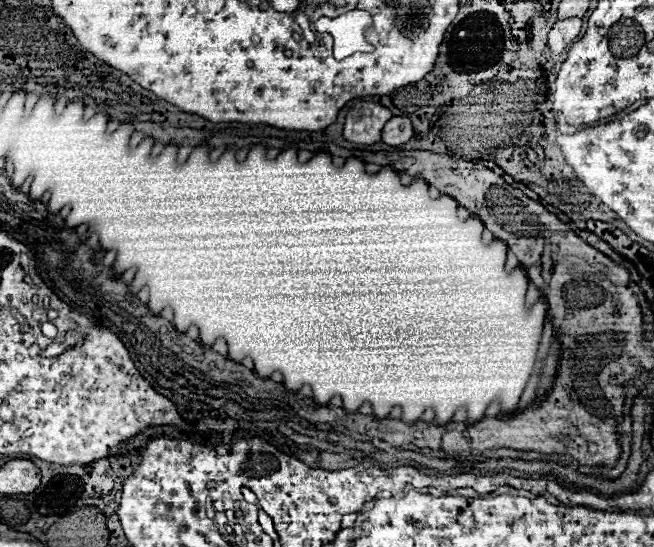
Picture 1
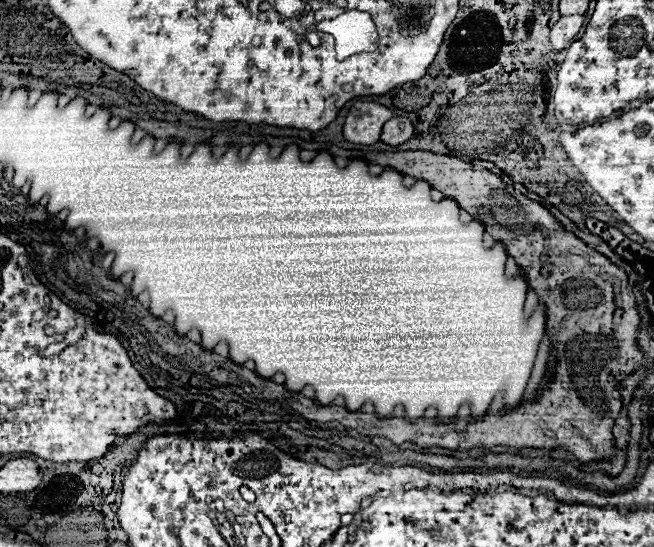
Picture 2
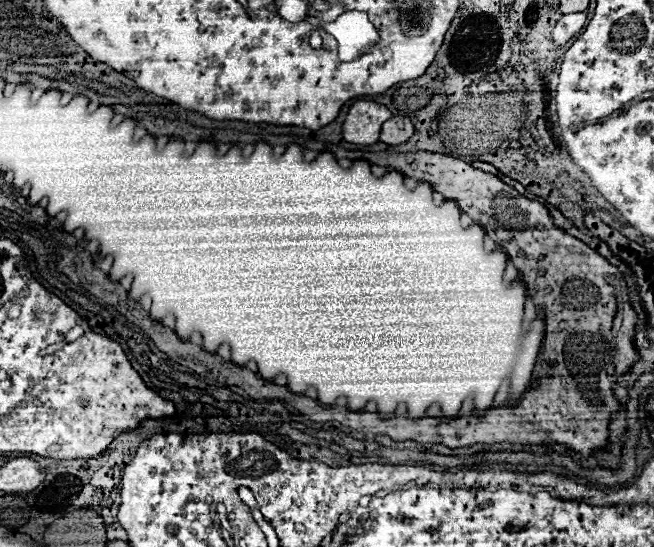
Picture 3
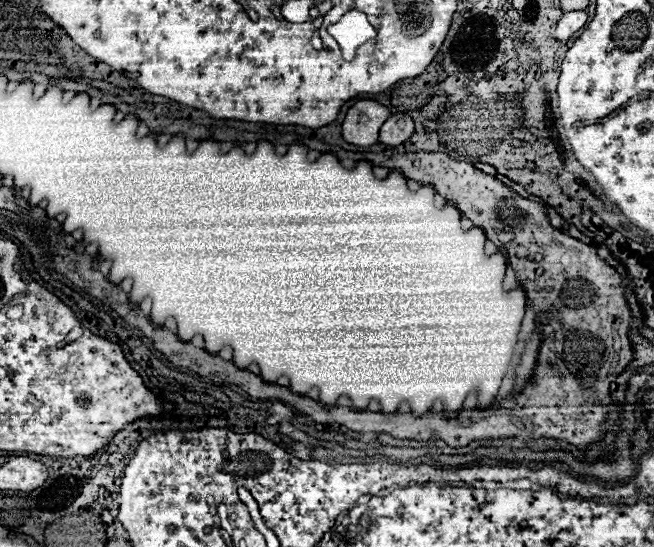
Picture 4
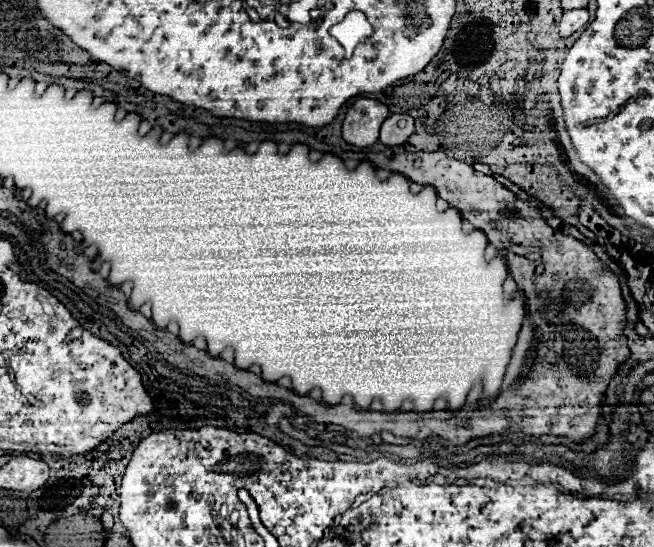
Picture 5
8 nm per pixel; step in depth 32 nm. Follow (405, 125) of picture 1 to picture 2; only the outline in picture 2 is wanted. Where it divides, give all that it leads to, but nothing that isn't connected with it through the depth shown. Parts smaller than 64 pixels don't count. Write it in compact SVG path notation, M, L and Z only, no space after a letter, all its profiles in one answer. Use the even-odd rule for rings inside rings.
M394 116L384 124L382 130L382 142L390 144L390 146L400 146L406 140L410 140L414 136L414 126L408 118L404 116Z

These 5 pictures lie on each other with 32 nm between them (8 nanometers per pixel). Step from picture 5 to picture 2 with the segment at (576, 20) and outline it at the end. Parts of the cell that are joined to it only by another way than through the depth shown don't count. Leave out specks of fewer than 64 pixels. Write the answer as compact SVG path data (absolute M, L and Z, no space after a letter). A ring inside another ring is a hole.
M570 16L570 18L560 18L554 28L550 30L550 44L556 52L564 50L572 40L574 36L580 32L584 24L584 16Z

